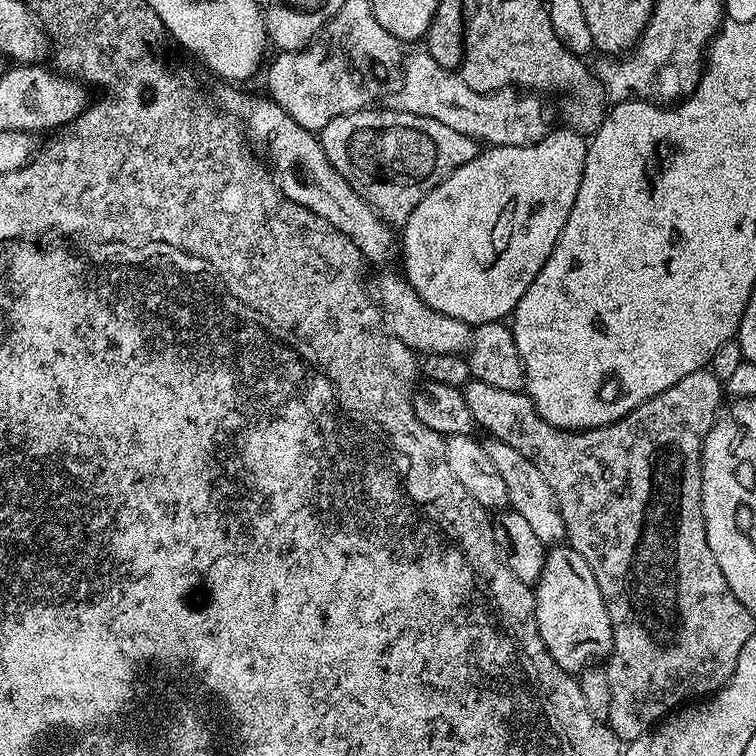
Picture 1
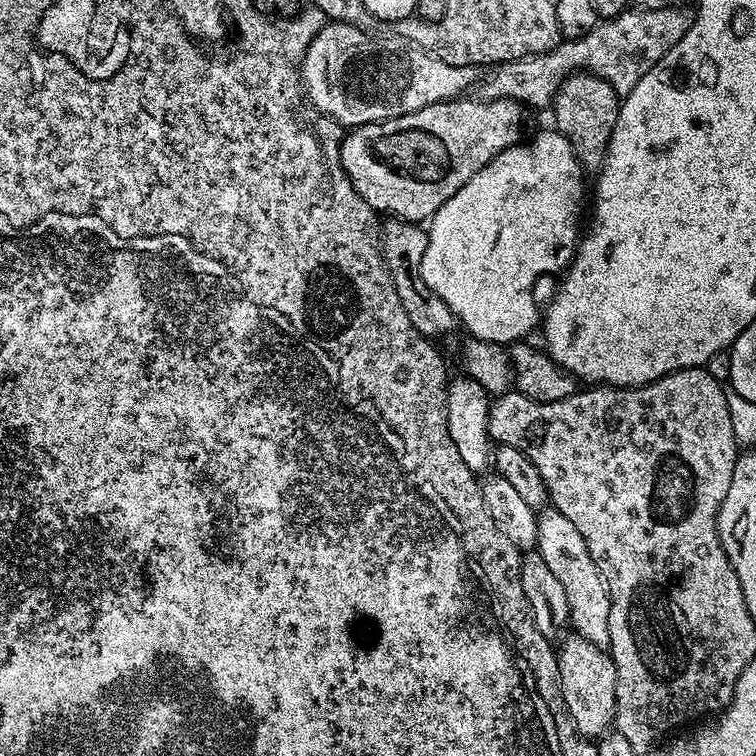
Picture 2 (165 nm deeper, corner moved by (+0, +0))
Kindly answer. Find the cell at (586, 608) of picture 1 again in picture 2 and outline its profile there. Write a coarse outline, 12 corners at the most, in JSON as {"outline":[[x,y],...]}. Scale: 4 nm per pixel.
{"outline":[[577,634],[556,661],[568,717],[585,738],[616,719],[611,655]]}

